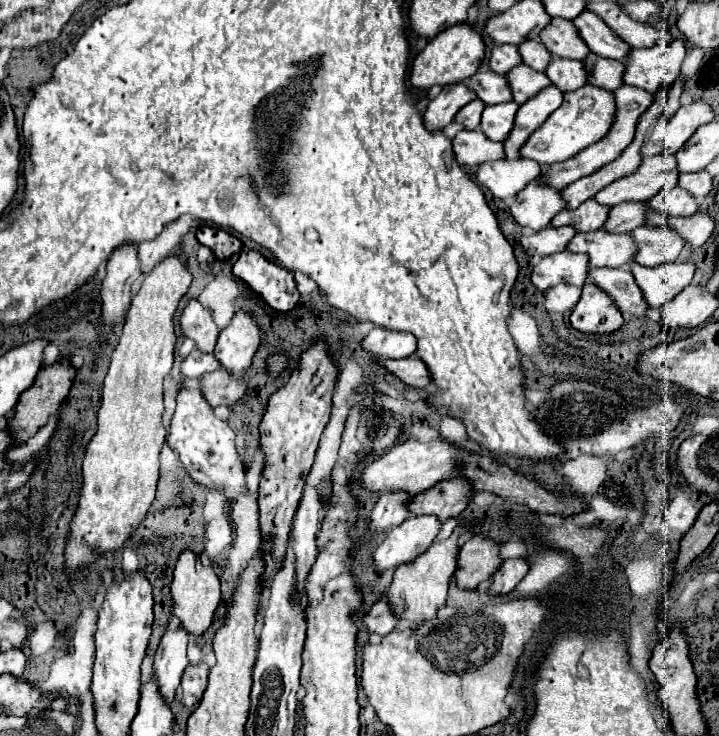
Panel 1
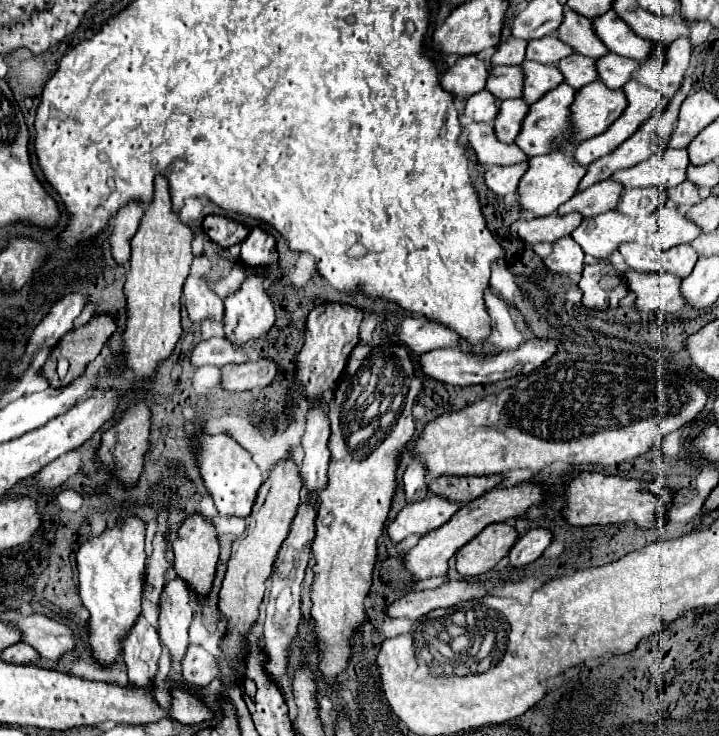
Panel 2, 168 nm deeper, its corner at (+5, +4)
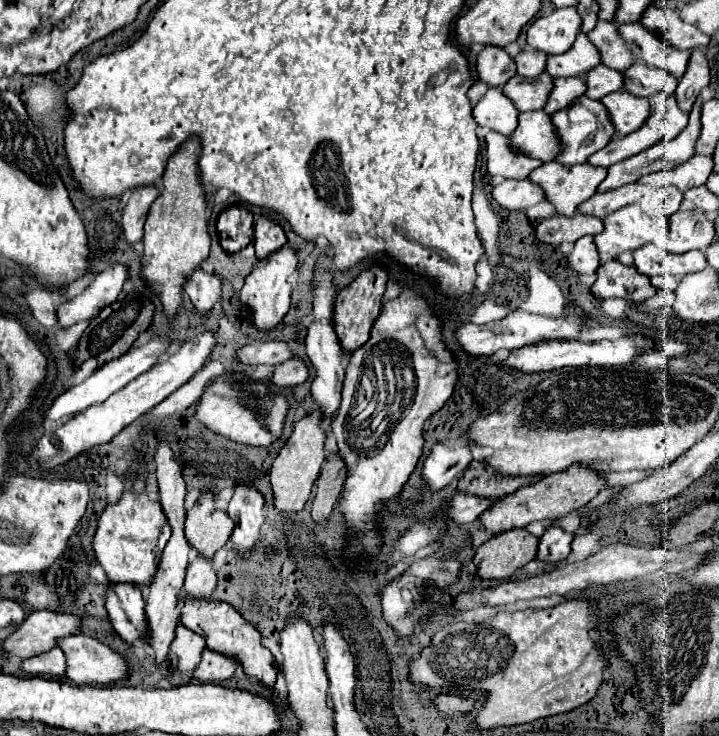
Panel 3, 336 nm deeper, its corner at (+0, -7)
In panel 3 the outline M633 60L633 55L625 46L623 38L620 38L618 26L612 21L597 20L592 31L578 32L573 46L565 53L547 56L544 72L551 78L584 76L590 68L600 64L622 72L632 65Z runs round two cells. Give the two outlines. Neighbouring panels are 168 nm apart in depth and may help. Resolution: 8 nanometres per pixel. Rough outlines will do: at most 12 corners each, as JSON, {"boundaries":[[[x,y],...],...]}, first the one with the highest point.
{"boundaries":[[[597,20],[586,37],[602,65],[620,72],[633,55],[614,22]],[[586,33],[547,56],[551,78],[584,76],[601,58]]]}

